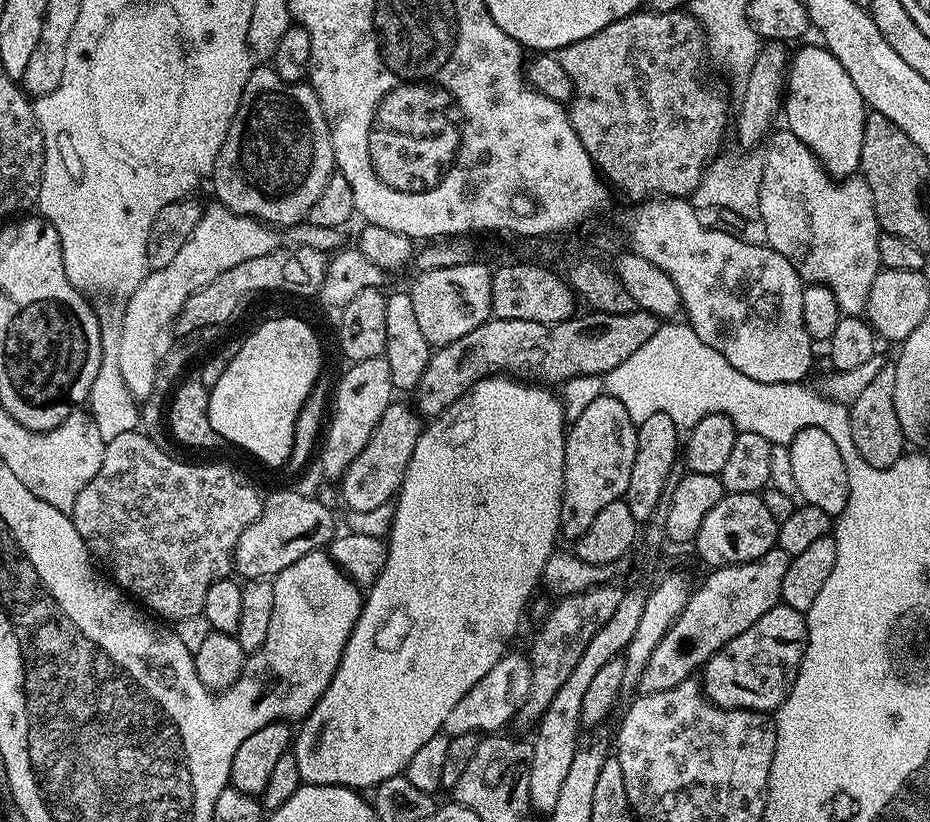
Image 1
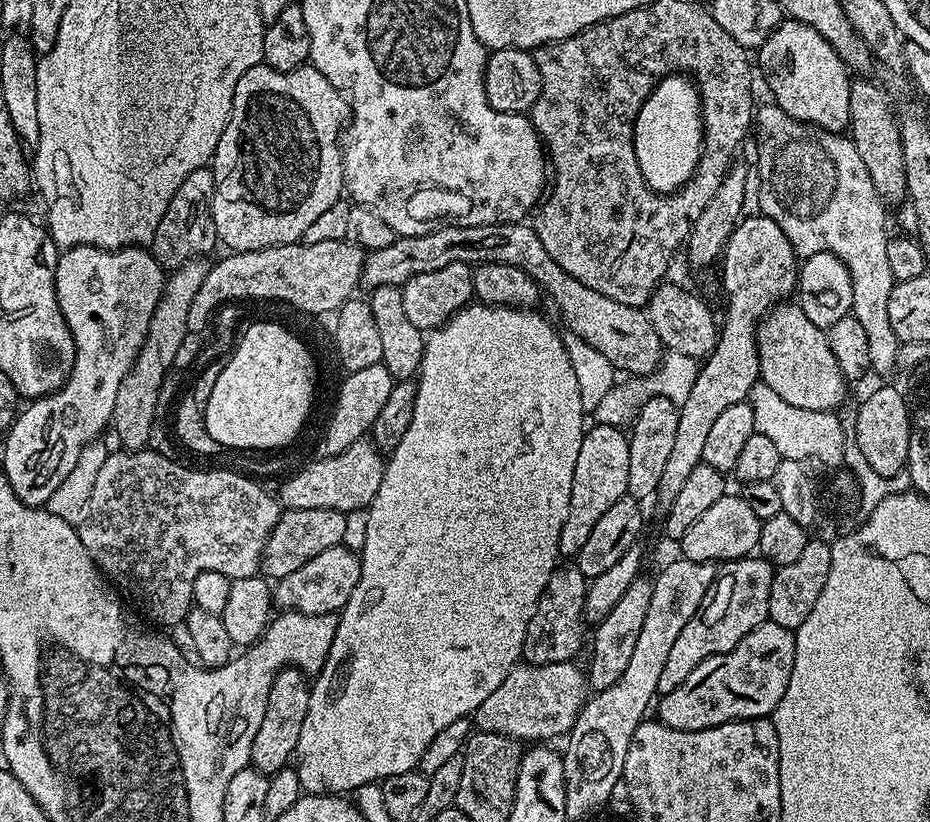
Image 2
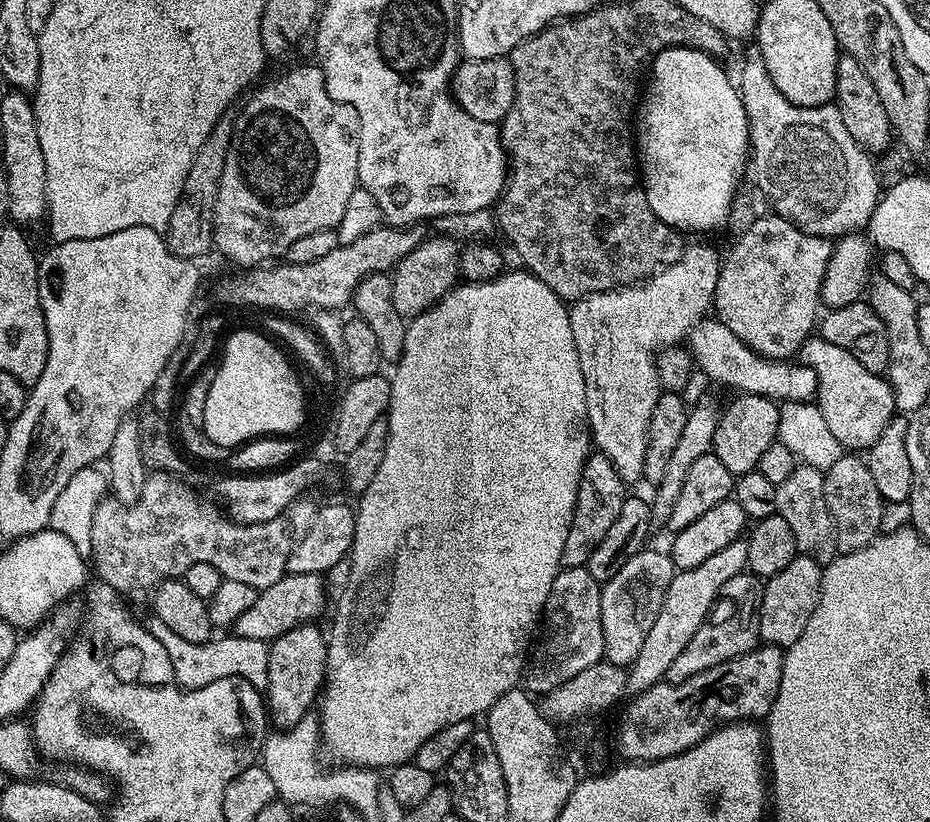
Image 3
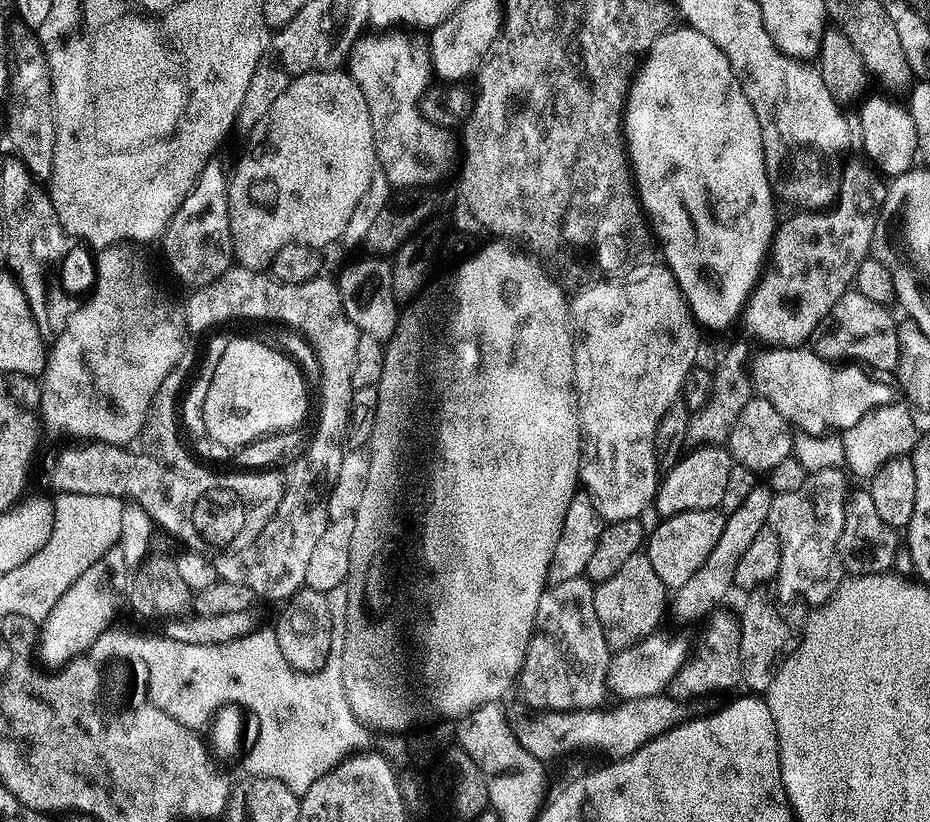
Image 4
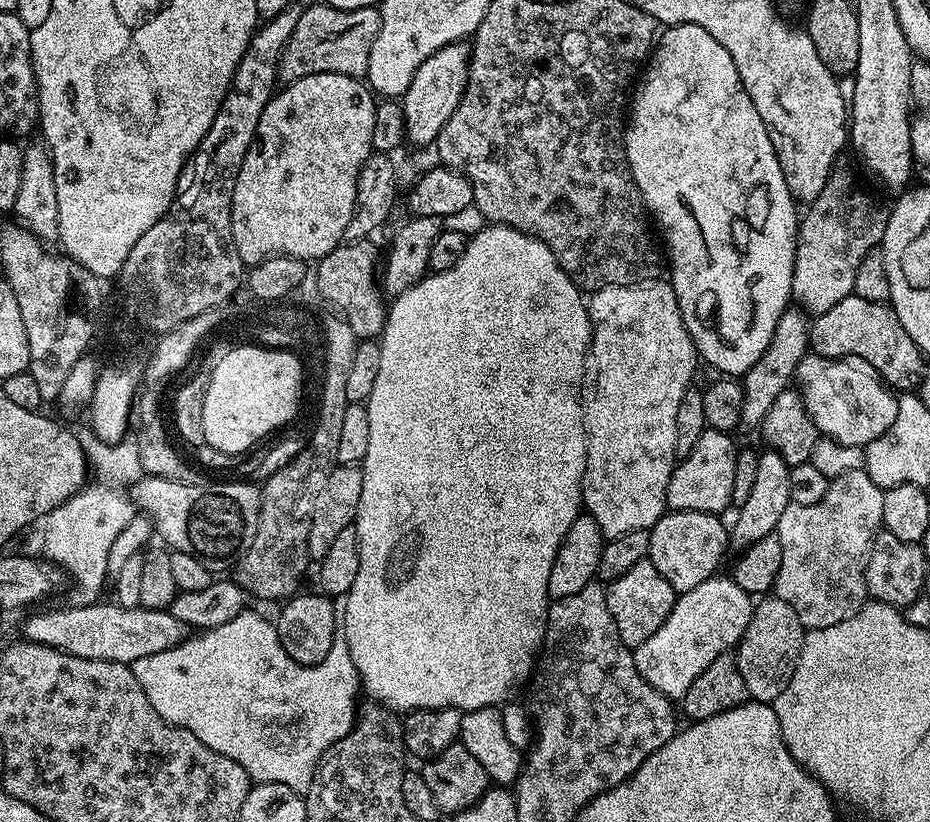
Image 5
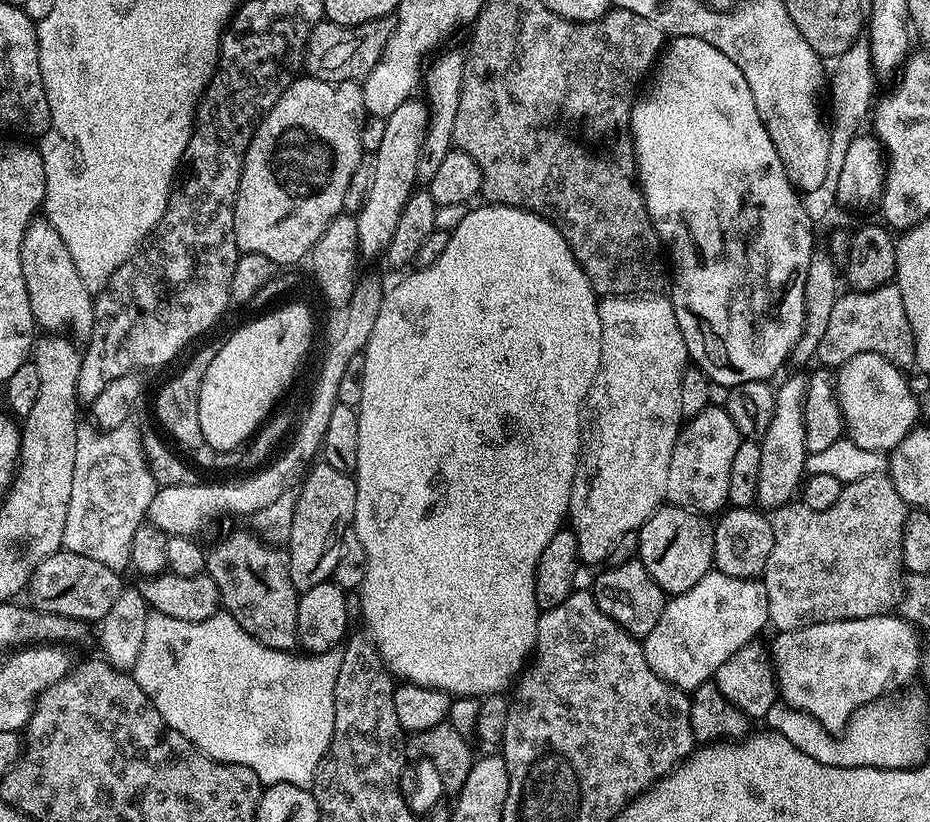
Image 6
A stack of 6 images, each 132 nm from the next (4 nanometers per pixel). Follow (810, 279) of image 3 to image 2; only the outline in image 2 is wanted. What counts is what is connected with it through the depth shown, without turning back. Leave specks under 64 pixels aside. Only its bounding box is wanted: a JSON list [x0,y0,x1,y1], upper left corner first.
[654,214,798,514]

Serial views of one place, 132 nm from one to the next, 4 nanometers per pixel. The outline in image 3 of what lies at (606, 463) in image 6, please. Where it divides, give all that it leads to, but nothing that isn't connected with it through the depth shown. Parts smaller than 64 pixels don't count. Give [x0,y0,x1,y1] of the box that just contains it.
[568,243,721,482]

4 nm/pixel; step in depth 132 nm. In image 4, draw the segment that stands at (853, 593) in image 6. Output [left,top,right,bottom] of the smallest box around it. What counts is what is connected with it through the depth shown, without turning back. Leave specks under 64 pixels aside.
[767,468,850,606]

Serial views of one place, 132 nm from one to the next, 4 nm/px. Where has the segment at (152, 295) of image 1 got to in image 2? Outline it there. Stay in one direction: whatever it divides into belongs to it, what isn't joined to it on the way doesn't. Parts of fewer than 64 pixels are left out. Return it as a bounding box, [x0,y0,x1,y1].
[110,258,210,452]

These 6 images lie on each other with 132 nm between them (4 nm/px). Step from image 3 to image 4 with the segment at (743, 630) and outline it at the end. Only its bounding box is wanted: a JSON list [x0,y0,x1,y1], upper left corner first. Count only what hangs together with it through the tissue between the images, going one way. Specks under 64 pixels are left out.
[670,611,742,700]

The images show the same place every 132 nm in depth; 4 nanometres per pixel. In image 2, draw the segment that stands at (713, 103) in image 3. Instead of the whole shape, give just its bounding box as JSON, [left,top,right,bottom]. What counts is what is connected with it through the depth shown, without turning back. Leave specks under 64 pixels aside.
[632,74,704,194]

